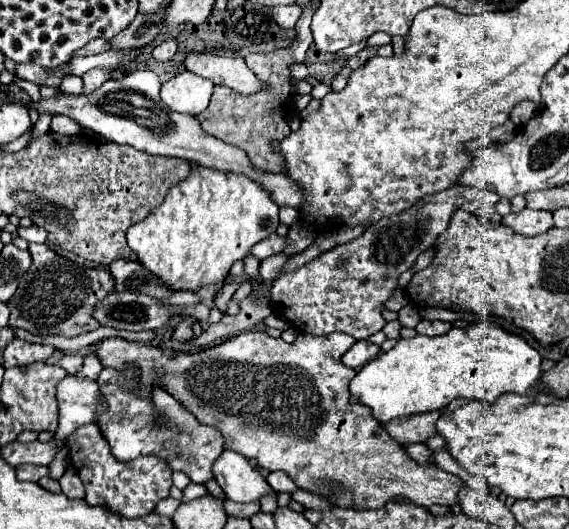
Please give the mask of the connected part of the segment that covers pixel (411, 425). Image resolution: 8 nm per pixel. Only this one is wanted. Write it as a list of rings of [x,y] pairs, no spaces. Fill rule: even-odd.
[[[437,410],[437,412],[417,414],[417,416],[403,416],[403,418],[395,418],[395,420],[387,422],[387,424],[381,424],[381,426],[401,446],[417,444],[417,442],[425,442],[429,436],[435,434],[435,422],[437,422],[439,414],[441,412]]]

